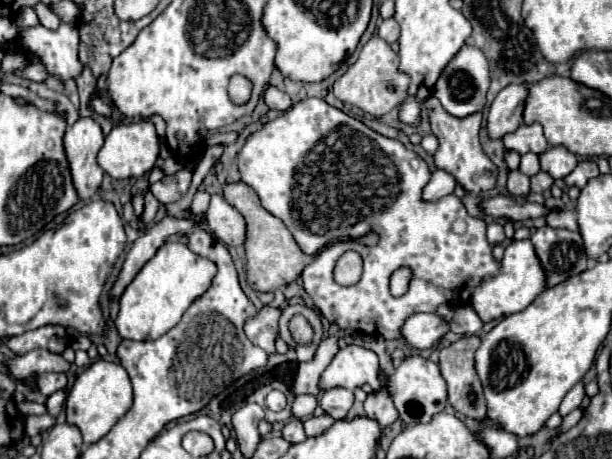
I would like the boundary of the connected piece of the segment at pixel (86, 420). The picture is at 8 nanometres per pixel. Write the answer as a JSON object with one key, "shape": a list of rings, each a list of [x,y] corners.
{"shape":[[[96,359],[92,365],[84,369],[84,373],[78,375],[74,387],[68,393],[66,421],[82,431],[84,443],[94,443],[112,429],[114,421],[124,417],[130,405],[132,405],[132,385],[126,369],[120,363]]]}

